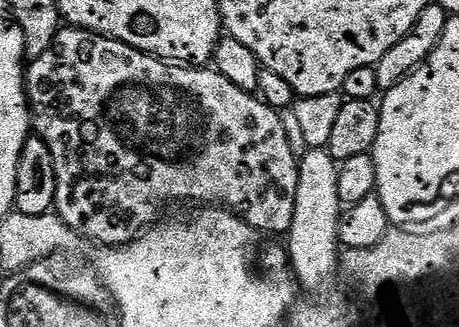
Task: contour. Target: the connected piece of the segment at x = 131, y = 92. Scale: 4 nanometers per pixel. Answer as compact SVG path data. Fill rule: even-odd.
M64 26L57 33L57 37L53 41L53 45L49 45L49 49L45 49L45 53L41 53L41 57L30 60L29 66L25 71L25 82L27 85L27 102L31 109L31 121L33 131L38 138L45 141L45 145L49 145L49 149L53 153L53 166L57 168L57 197L53 208L54 214L58 215L61 221L65 221L65 225L69 225L69 229L74 231L76 236L92 239L93 242L99 243L103 247L122 247L125 243L132 243L134 239L138 239L144 231L148 230L152 225L160 222L163 210L166 209L167 203L195 203L191 205L218 205L233 214L239 216L255 228L256 232L263 233L268 231L271 235L286 236L290 232L293 225L293 209L297 205L297 181L299 180L299 159L293 153L293 149L289 145L289 137L285 133L285 125L283 124L283 116L278 111L274 111L268 103L256 97L250 91L242 91L237 89L237 85L233 85L233 81L229 81L218 70L204 69L202 67L193 67L190 65L172 65L170 62L156 59L153 55L146 55L143 51L138 51L135 47L129 46L116 39L111 39L108 35L96 35L93 31L84 31L82 27Z

